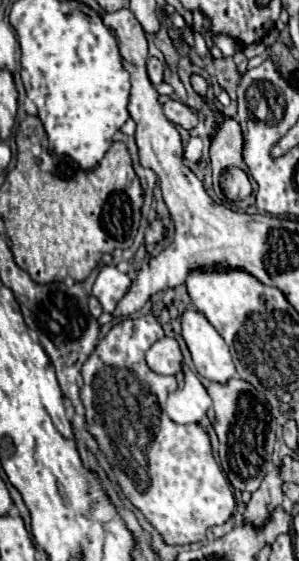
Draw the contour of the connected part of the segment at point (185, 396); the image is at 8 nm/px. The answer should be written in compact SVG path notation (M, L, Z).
M186 366L182 370L186 376L186 384L184 384L184 388L178 388L176 392L172 392L168 396L166 412L172 418L172 422L176 422L176 424L200 422L202 416L206 414L206 410L212 406L212 400L208 398L206 388L200 384L196 374L186 370Z

